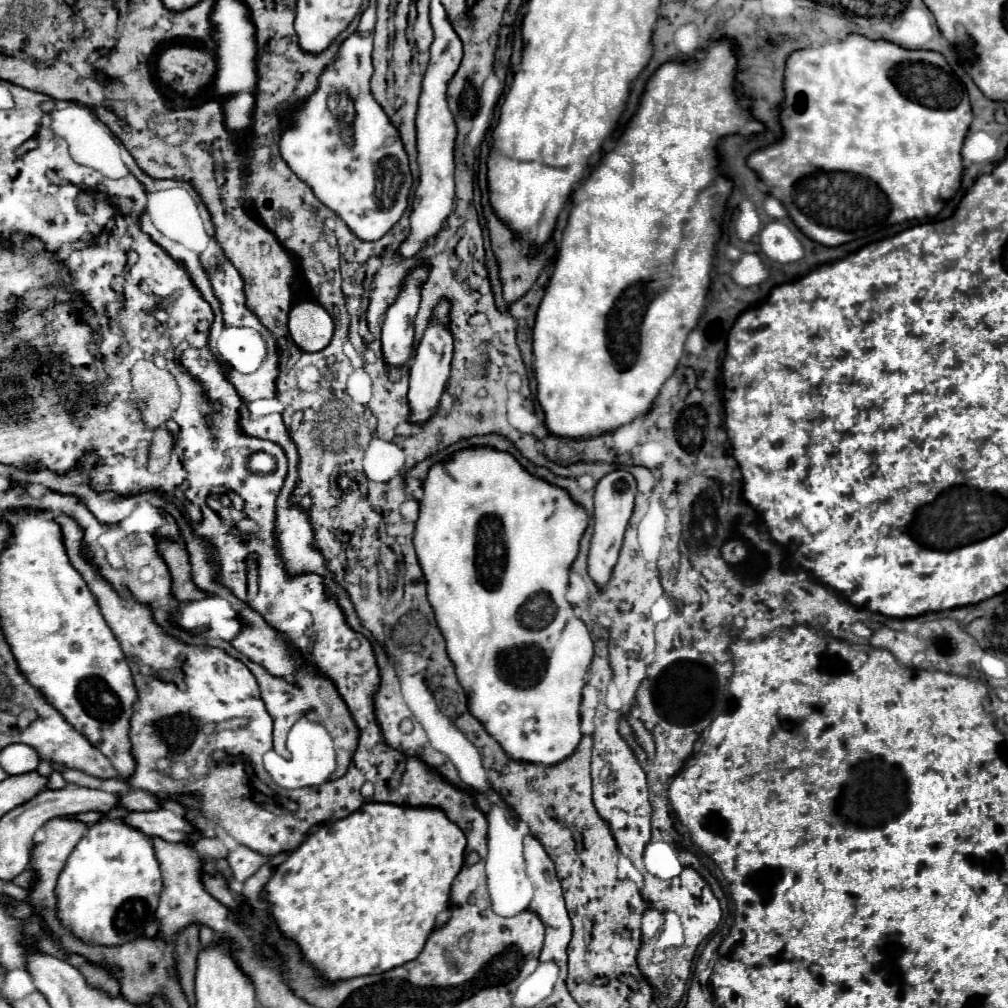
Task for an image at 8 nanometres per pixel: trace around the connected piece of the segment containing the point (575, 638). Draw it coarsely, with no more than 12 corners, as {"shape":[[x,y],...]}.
{"shape":[[494,446],[414,546],[470,712],[520,762],[582,738],[566,600],[588,514]]}

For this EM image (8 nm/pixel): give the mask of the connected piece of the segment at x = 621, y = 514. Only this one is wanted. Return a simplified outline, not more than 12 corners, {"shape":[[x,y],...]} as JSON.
{"shape":[[628,470],[596,484],[588,574],[602,588],[638,492]]}

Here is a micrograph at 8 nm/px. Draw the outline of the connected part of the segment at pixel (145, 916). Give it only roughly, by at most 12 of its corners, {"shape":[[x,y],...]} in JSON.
{"shape":[[114,806],[58,878],[84,942],[124,944],[154,920],[152,838]]}

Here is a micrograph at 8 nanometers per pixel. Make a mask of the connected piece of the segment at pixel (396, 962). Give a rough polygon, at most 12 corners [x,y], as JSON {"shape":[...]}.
{"shape":[[366,802],[266,886],[326,980],[420,956],[464,866],[442,810]]}

